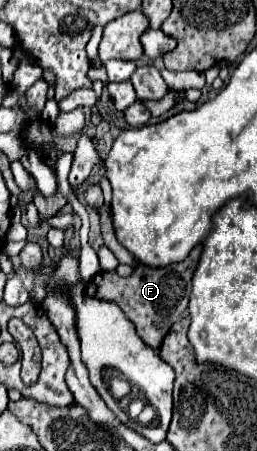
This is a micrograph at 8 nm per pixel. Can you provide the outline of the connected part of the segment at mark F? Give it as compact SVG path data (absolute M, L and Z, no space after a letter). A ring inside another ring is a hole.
M196 245L190 255L176 265L168 265L164 269L148 269L148 267L136 267L130 277L120 277L114 271L100 271L96 273L88 283L86 283L86 293L102 299L102 301L112 301L120 305L124 315L136 325L136 333L140 339L152 347L158 349L168 335L170 327L184 315L188 307L188 297L192 289L192 275L198 265L198 257L202 253L202 245Z

